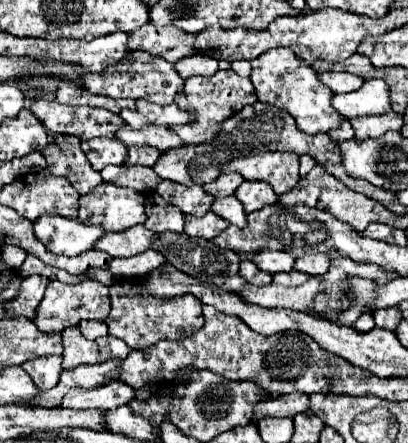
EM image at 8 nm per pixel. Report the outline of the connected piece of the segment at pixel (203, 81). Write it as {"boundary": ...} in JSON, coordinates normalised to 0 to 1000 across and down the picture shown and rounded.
{"boundary":[[[537,158],[517,176],[468,172],[468,176],[458,176],[458,199],[473,199],[473,212],[439,217],[434,221],[434,239],[444,248],[468,248],[468,257],[478,257],[478,275],[468,275],[458,284],[419,284],[414,289],[414,293],[434,298],[439,312],[453,325],[517,321],[517,312],[527,312],[527,302],[537,298],[537,284],[542,284],[537,275],[547,275],[566,257],[586,253],[600,235],[625,235],[630,230],[630,217],[625,217],[615,181],[610,176],[591,176],[571,158]]]}

